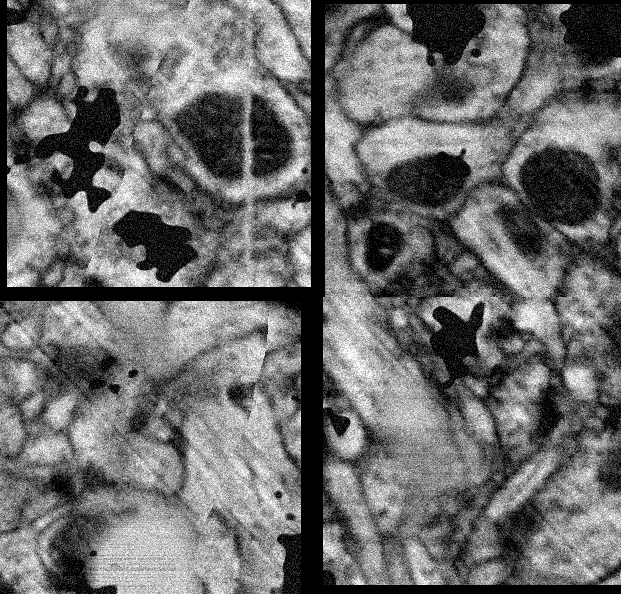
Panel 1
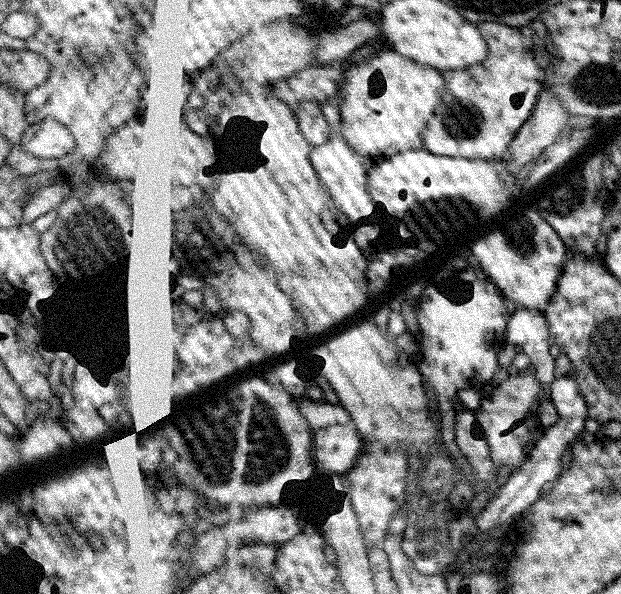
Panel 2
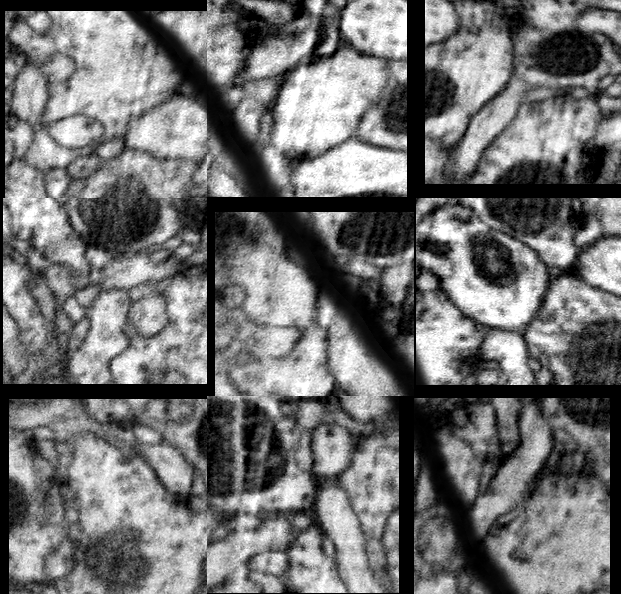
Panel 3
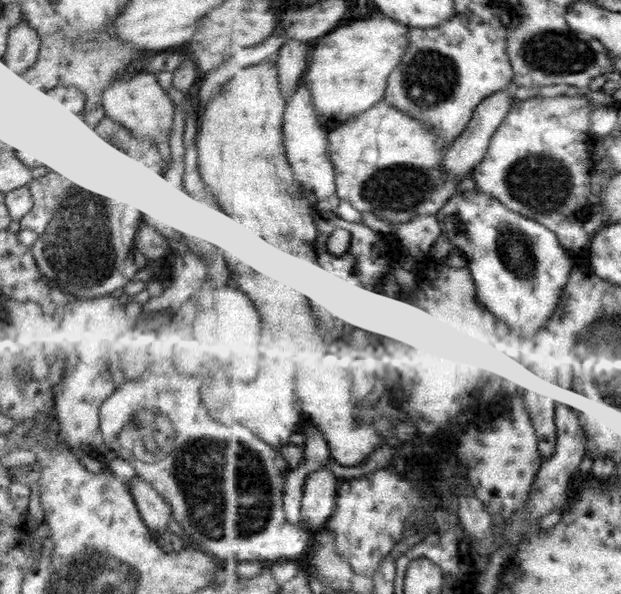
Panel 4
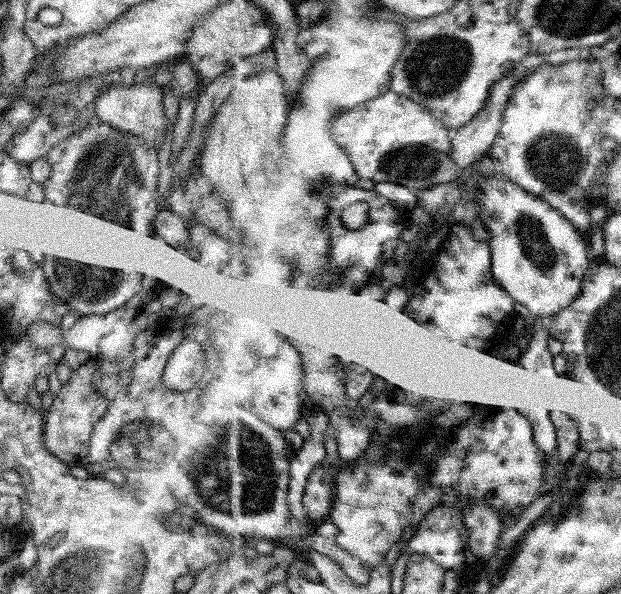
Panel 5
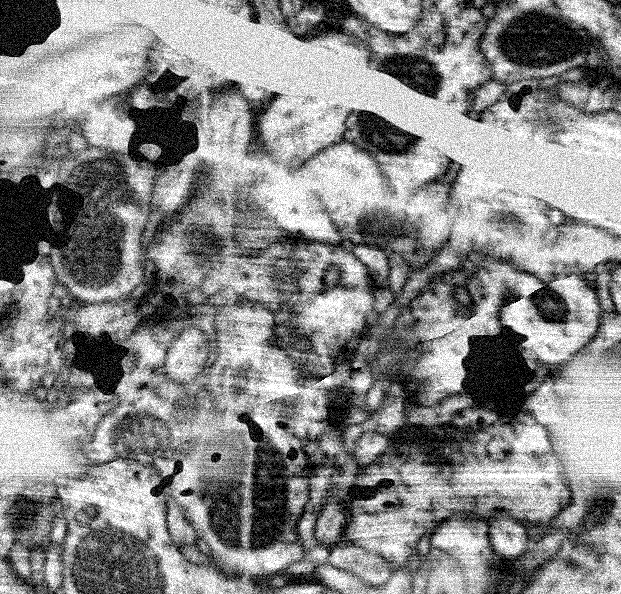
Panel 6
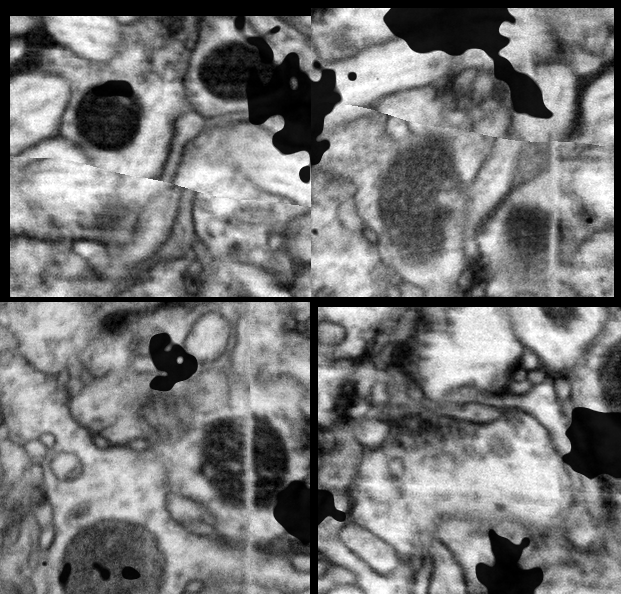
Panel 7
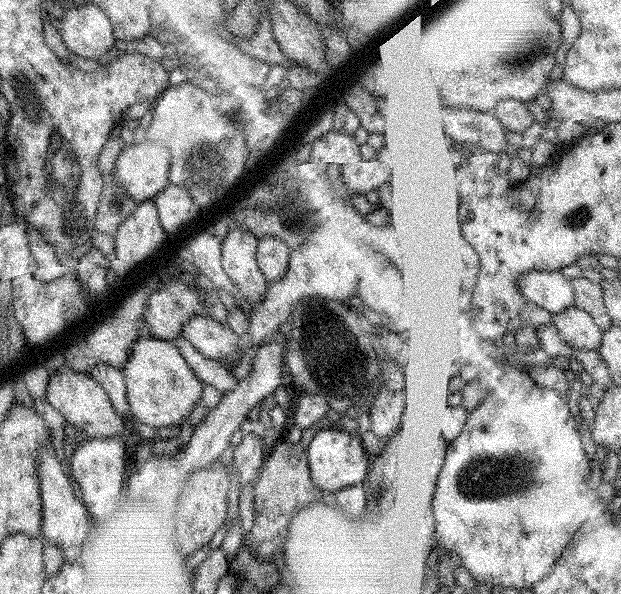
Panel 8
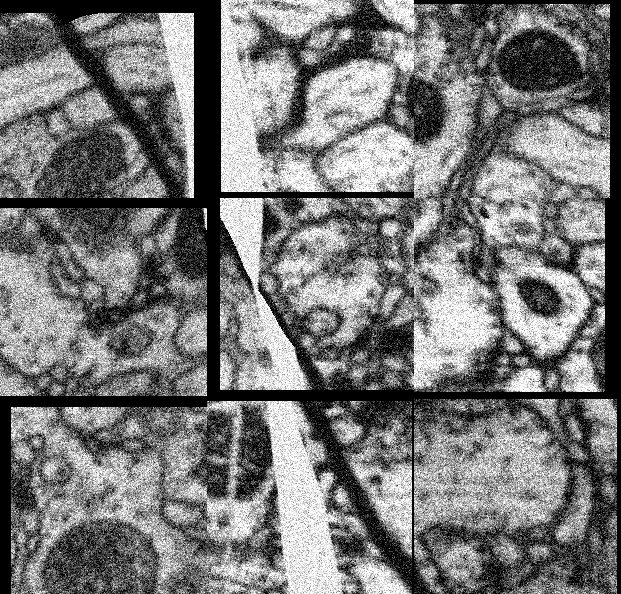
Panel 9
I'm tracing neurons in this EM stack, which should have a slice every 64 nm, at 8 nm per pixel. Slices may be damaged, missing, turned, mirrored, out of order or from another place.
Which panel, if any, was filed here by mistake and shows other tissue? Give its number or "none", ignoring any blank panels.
8

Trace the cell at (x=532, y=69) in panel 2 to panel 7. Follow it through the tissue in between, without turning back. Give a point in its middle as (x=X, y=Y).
(x=124, y=111)

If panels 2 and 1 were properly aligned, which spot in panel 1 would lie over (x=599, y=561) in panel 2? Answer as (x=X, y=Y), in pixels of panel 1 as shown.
(x=605, y=548)

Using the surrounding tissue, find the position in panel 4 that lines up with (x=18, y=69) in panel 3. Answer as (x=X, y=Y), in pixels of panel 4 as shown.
(x=12, y=34)

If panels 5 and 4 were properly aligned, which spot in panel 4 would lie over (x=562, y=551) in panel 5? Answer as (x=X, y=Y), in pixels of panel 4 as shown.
(x=558, y=575)

